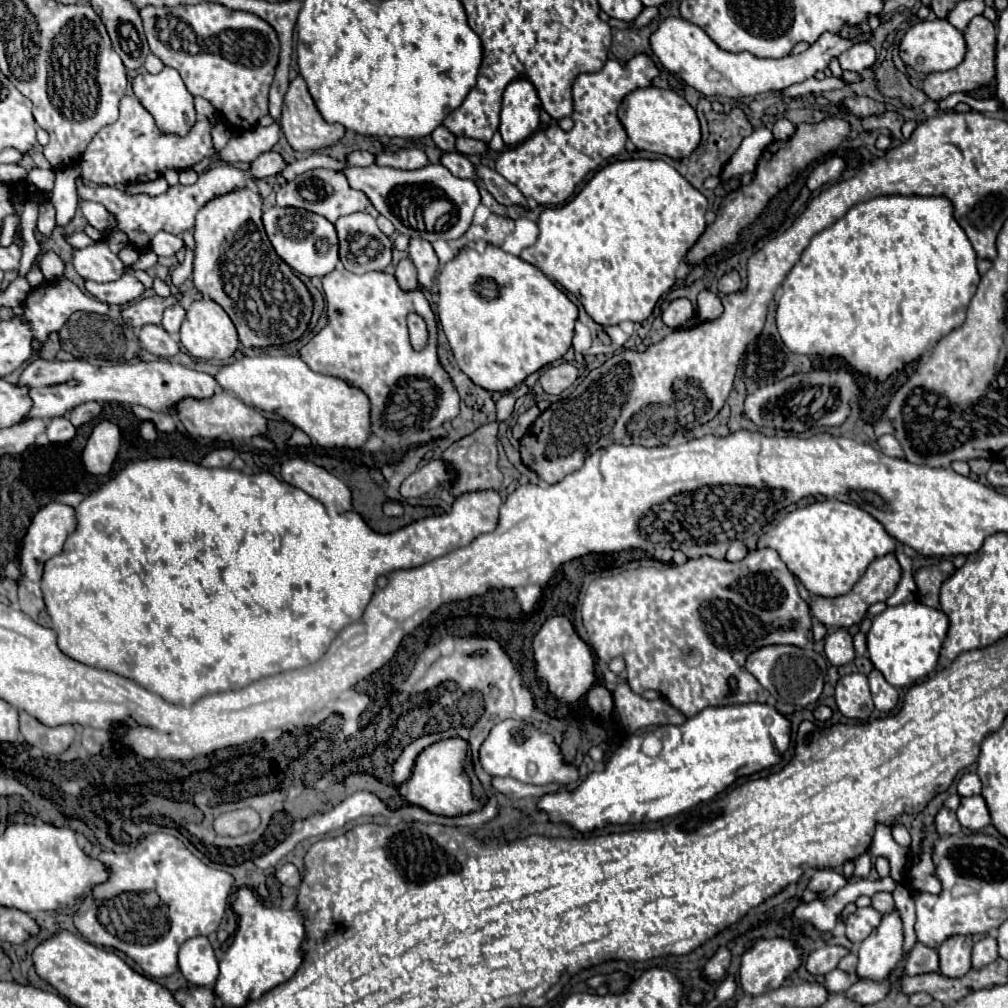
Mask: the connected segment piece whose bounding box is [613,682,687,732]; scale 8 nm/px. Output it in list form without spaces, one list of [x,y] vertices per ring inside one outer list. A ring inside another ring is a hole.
[[[619,682],[613,692],[615,710],[621,718],[621,724],[635,732],[643,726],[661,726],[661,724],[683,724],[687,718],[671,706],[665,698],[645,700],[643,696],[635,694],[627,682]]]

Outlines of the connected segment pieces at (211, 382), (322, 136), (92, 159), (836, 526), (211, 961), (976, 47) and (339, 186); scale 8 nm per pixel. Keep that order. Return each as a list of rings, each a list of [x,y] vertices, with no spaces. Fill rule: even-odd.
[[[41,356],[33,358],[29,366],[21,372],[17,386],[29,388],[29,398],[33,400],[31,410],[25,420],[31,418],[55,418],[71,412],[75,406],[97,400],[97,402],[121,402],[121,404],[141,404],[155,412],[175,414],[173,408],[179,400],[187,396],[209,398],[215,394],[217,382],[211,374],[191,370],[179,362],[155,360],[155,362],[129,362],[115,366],[97,366],[87,360],[45,360]],[[69,380],[77,380],[75,386],[69,386]]]
[[[297,76],[291,84],[289,90],[285,94],[285,104],[283,104],[283,116],[281,116],[281,128],[283,134],[287,138],[287,142],[291,144],[293,150],[297,152],[307,152],[307,150],[321,150],[321,148],[329,148],[333,144],[337,144],[343,136],[345,136],[345,128],[341,124],[329,124],[323,120],[323,116],[319,114],[319,110],[313,104],[313,98],[307,90],[307,84],[301,76]]]
[[[123,96],[119,104],[119,120],[105,126],[87,146],[85,154],[81,156],[81,170],[83,178],[93,184],[107,184],[107,186],[127,186],[137,182],[149,182],[159,178],[167,168],[191,168],[205,156],[213,156],[213,142],[211,142],[211,122],[197,120],[195,126],[185,134],[165,134],[155,124],[153,116],[141,106],[135,96]]]
[[[839,500],[815,502],[807,508],[799,508],[789,512],[773,530],[763,534],[757,542],[759,548],[773,548],[787,564],[787,568],[803,582],[803,586],[815,594],[825,598],[835,598],[847,594],[853,584],[863,576],[873,558],[893,554],[901,568],[901,580],[897,590],[886,600],[887,606],[897,606],[916,599],[917,587],[912,574],[912,559],[903,552],[903,546],[891,538],[885,528],[865,510],[845,504]],[[903,578],[909,578],[907,584]]]
[[[195,936],[187,940],[177,954],[181,974],[197,986],[213,986],[215,976],[219,976],[219,966],[215,952],[205,936]]]
[[[975,16],[963,30],[963,38],[967,46],[965,60],[953,70],[927,74],[927,78],[923,80],[923,92],[927,94],[927,98],[941,100],[953,92],[971,92],[979,86],[989,84],[991,78],[995,76],[995,26],[985,16]]]
[[[317,168],[317,170],[309,170],[301,176],[297,176],[295,180],[283,184],[277,190],[277,206],[295,206],[295,208],[305,208],[309,212],[321,214],[325,216],[329,222],[335,222],[341,216],[365,210],[369,206],[367,196],[363,196],[363,192],[355,192],[343,174],[335,172],[335,170],[325,170],[325,168]]]

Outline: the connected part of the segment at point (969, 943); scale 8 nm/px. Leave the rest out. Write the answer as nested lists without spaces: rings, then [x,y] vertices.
[[[955,934],[949,936],[941,946],[939,946],[939,972],[943,976],[963,976],[971,968],[971,950],[973,950],[973,938]]]

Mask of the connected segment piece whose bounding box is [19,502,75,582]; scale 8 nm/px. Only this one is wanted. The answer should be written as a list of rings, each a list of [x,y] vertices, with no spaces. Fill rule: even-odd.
[[[51,502],[47,506],[43,506],[35,514],[35,518],[31,520],[31,526],[27,528],[27,534],[23,536],[23,546],[19,550],[19,566],[21,566],[23,574],[33,582],[41,582],[45,562],[63,550],[63,544],[73,530],[75,530],[75,518],[73,518],[71,506],[65,506],[59,502]]]

